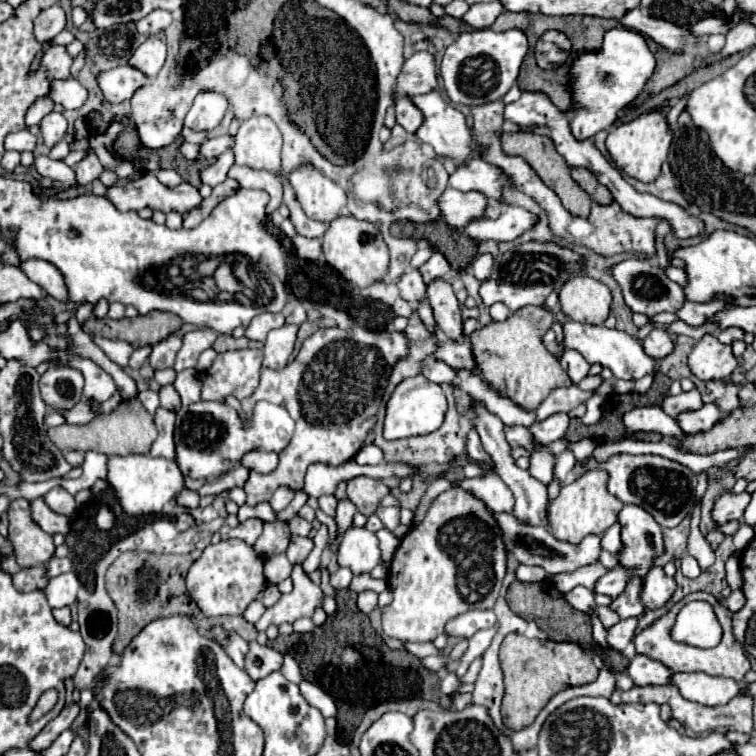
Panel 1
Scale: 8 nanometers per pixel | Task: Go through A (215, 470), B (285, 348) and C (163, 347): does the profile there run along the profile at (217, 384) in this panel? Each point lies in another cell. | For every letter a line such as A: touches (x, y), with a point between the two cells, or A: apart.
A: touches (213, 400)
B: touches (263, 357)
C: apart

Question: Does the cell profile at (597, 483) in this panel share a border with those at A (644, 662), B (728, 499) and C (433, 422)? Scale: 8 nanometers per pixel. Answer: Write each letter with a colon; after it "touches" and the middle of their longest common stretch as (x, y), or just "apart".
A: apart
B: apart
C: apart

